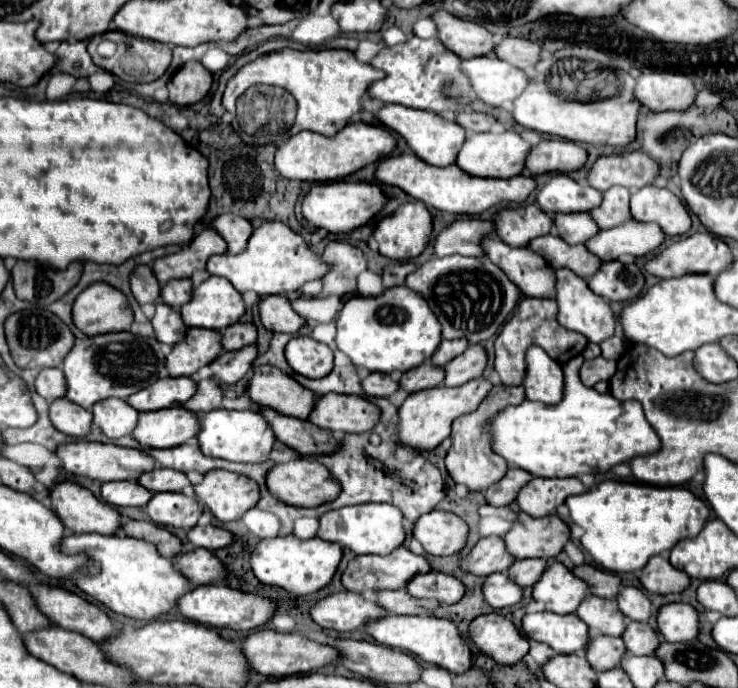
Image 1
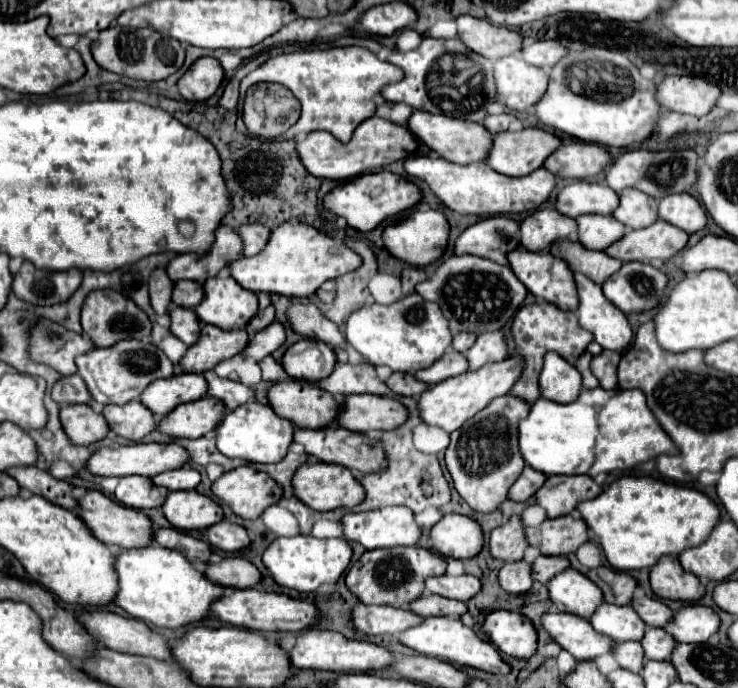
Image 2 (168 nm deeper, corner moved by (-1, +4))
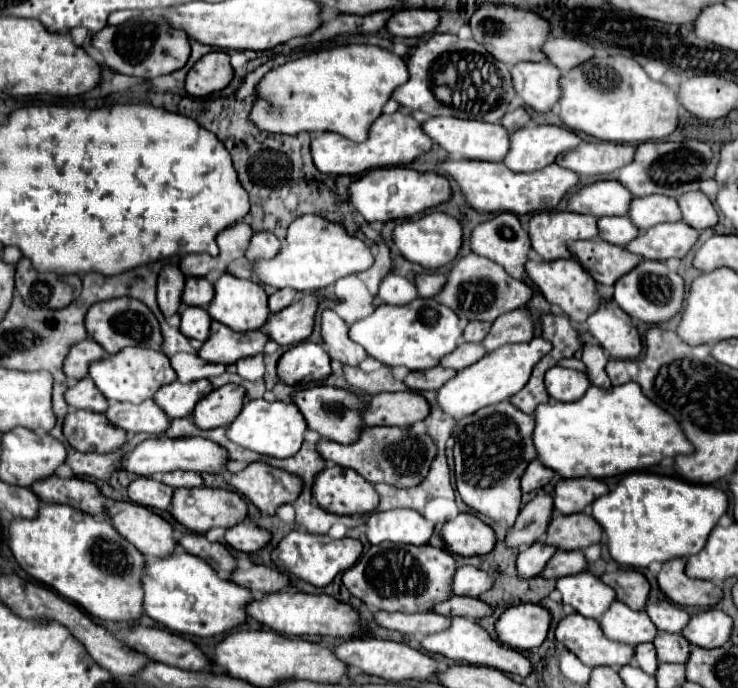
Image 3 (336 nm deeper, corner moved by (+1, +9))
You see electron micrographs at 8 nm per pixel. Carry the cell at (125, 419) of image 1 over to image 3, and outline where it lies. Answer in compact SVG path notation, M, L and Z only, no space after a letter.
M152 401L140 405L132 403L112 403L106 411L106 417L116 427L122 427L128 433L152 433L162 435L170 427L168 415Z

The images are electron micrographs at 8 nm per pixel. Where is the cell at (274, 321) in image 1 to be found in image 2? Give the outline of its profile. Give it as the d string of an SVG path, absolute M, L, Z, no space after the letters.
M290 304L286 310L286 320L294 332L328 342L328 346L340 346L340 342L344 340L338 326L326 320L314 304Z

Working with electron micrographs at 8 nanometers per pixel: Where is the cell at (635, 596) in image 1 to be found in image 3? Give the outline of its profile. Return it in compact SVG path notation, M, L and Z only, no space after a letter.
M648 601L646 613L652 619L652 623L658 627L658 631L664 633L682 633L682 629L690 621L690 615L682 607L670 601L656 601L656 603Z

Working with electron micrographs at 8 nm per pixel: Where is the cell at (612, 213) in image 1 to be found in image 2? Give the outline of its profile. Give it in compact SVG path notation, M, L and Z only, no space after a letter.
M624 188L620 192L620 204L612 212L612 218L622 222L628 230L640 230L658 220L656 200L636 188Z

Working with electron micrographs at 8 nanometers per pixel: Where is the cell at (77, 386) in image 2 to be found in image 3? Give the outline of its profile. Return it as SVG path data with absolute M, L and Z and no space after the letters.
M90 377L80 379L78 383L70 385L66 391L66 401L72 409L86 409L94 413L104 413L108 409L108 399L94 387L94 381Z

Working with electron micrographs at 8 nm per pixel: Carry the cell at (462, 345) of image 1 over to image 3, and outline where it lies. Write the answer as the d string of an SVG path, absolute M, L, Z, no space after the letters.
M470 321L468 327L464 329L464 341L484 341L484 337L488 335L492 323L484 323L484 321Z

